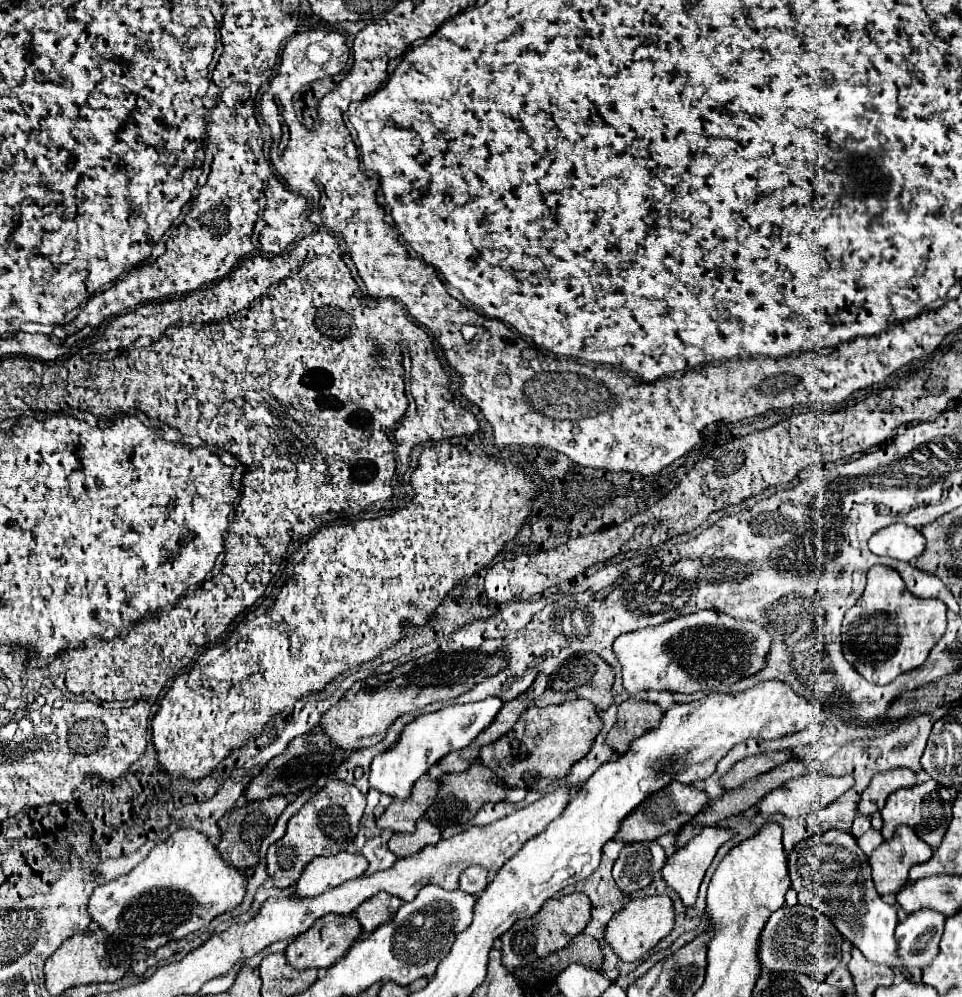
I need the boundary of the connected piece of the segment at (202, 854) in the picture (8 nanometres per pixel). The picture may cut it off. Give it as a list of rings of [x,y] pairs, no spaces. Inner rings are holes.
[[[181,828],[157,844],[129,874],[95,888],[89,914],[103,930],[127,936],[135,946],[155,950],[205,928],[215,916],[237,908],[243,902],[245,888],[247,876],[229,866],[205,834]]]

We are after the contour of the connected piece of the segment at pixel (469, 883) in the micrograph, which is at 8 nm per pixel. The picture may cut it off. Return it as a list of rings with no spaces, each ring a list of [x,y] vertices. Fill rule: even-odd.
[[[471,866],[461,874],[461,890],[479,896],[489,884],[489,872],[483,866]]]

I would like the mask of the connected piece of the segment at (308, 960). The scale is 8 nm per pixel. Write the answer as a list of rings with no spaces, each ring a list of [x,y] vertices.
[[[323,916],[323,920],[317,920],[307,932],[303,932],[303,936],[297,936],[289,944],[285,956],[289,958],[289,964],[299,970],[329,968],[347,954],[347,950],[361,936],[361,932],[363,928],[355,916]]]

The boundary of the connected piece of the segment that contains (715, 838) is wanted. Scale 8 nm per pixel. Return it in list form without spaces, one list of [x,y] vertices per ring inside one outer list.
[[[703,828],[699,836],[695,836],[685,848],[679,848],[675,850],[669,858],[667,858],[667,864],[663,866],[663,878],[665,878],[665,884],[669,888],[673,888],[675,892],[679,892],[683,904],[687,906],[693,906],[695,904],[695,898],[697,898],[697,892],[699,892],[699,886],[703,882],[703,876],[707,872],[707,868],[711,866],[717,850],[735,836],[733,830],[727,830],[727,828]]]

